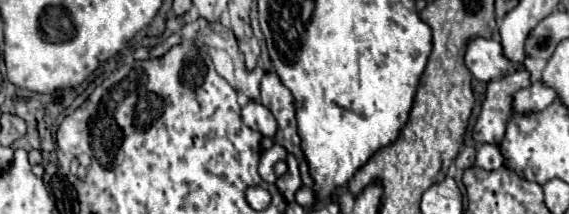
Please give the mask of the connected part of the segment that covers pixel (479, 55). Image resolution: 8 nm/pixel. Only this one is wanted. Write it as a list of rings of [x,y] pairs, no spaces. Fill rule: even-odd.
[[[475,39],[467,47],[465,65],[479,81],[491,81],[511,71],[511,63],[503,57],[501,43],[493,39]]]

